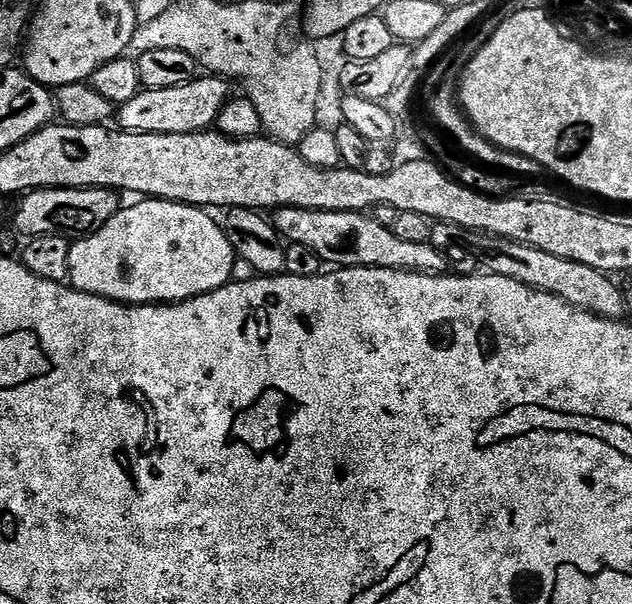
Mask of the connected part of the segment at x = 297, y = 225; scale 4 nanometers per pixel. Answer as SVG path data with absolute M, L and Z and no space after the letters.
M277 208L274 212L276 231L288 244L310 246L325 265L341 268L385 268L403 272L440 274L449 267L448 257L442 255L431 242L406 242L398 238L393 227L387 228L368 212L342 210L306 210L305 208Z

